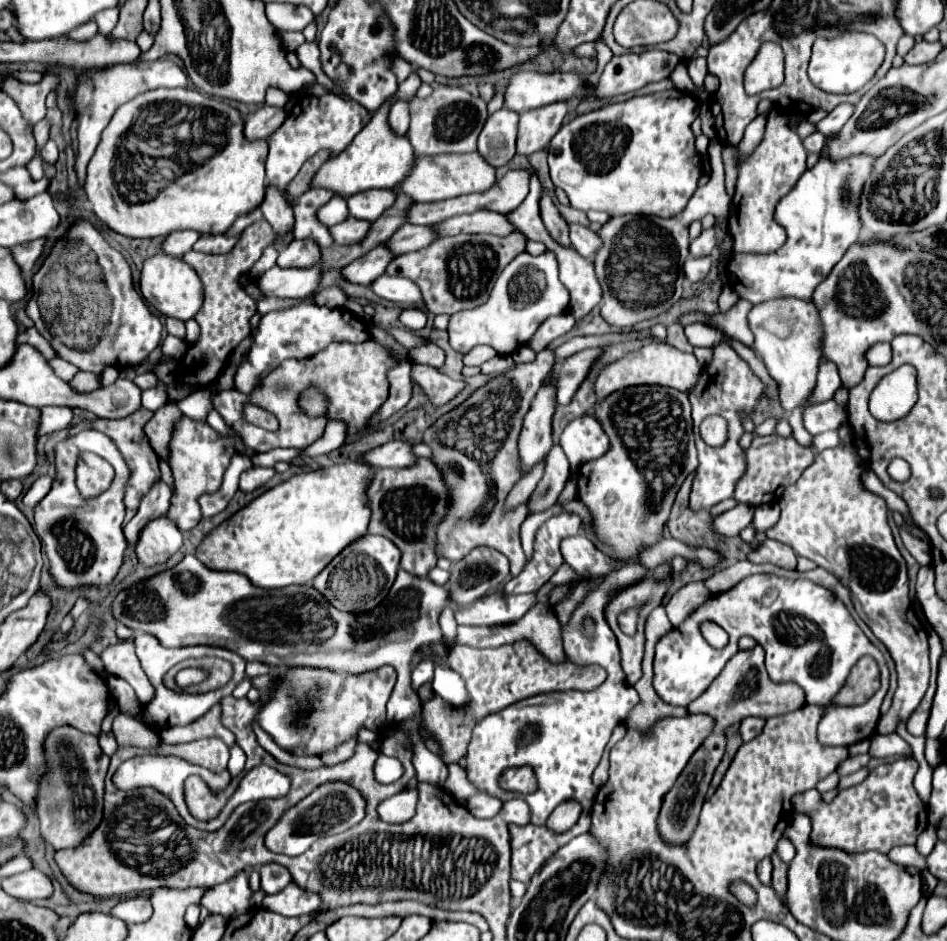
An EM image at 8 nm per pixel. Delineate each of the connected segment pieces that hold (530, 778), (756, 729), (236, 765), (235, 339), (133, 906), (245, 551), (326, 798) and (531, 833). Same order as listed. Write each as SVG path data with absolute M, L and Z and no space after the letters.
M508 768L500 776L498 784L500 788L506 788L506 792L520 792L520 794L528 794L534 792L534 788L538 788L532 768Z
M744 718L740 722L740 736L744 742L750 742L754 740L760 732L762 732L762 726L764 726L764 718Z
M232 744L230 746L230 762L228 762L228 770L232 776L238 776L246 763L246 754L244 750L238 746L238 744Z
M258 220L252 226L248 226L242 236L238 238L236 246L226 254L200 254L200 252L186 252L184 262L188 262L200 276L204 284L204 304L200 312L194 316L194 320L200 324L200 338L196 344L190 344L188 352L182 360L178 360L178 368L174 372L174 378L188 386L190 390L196 390L200 386L206 386L218 378L218 370L224 368L228 354L252 332L250 318L256 314L256 302L246 294L246 290L240 284L240 276L248 274L254 262L262 256L264 248L274 246L276 232L266 224L266 220Z
M132 896L124 898L122 904L116 904L110 914L124 920L126 924L138 924L146 922L152 916L152 904L148 896Z
M358 462L296 474L212 530L196 550L196 558L210 570L240 572L258 588L308 584L342 548L366 534L370 522L366 482L370 478L372 468Z
M326 782L314 788L304 800L284 812L278 824L266 834L266 848L272 852L284 854L302 854L318 836L332 836L350 830L352 826L360 824L366 816L366 800L364 796L346 782Z
M584 812L572 830L562 834L546 826L518 826L510 824L510 842L512 842L512 878L524 884L530 882L530 876L550 860L550 856L562 846L568 844L574 836L590 830L590 812Z

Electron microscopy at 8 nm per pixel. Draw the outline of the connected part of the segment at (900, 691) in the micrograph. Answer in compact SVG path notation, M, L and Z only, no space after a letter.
M848 424L838 432L846 444L816 454L816 460L804 470L800 480L786 488L780 500L782 516L774 528L766 530L766 536L788 544L796 556L814 560L818 566L838 576L852 592L852 602L860 618L896 662L898 688L890 710L882 714L876 728L878 734L894 734L896 726L910 718L926 694L930 678L928 632L922 622L916 622L918 616L910 600L908 570L888 526L886 500L862 486L860 474L866 464L862 464L854 444L850 444L852 430Z

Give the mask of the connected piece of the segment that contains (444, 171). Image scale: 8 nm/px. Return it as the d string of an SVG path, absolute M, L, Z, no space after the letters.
M476 150L466 154L438 154L418 158L412 174L402 182L398 190L408 194L414 202L438 202L462 194L484 192L492 188L494 182L496 182L496 168L492 164L486 164L486 160L482 160L480 152Z

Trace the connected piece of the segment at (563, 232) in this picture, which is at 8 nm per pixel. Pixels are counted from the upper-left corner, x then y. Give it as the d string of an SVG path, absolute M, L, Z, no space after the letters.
M542 194L540 198L540 216L542 222L546 226L546 230L554 236L556 242L560 242L562 246L570 246L570 238L568 238L568 224L566 220L560 216L556 204L552 202L552 198L548 194Z

